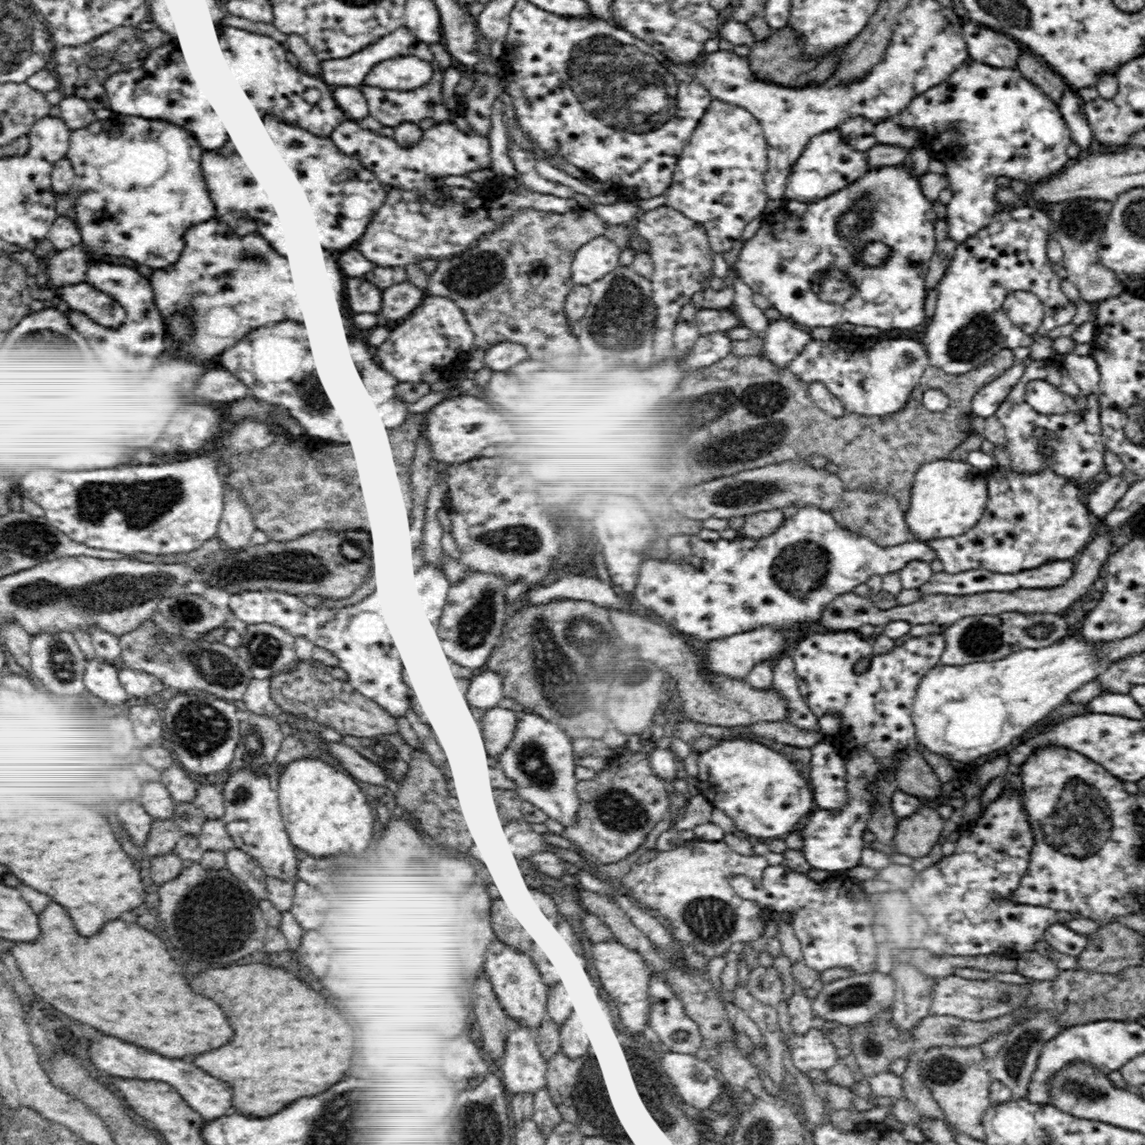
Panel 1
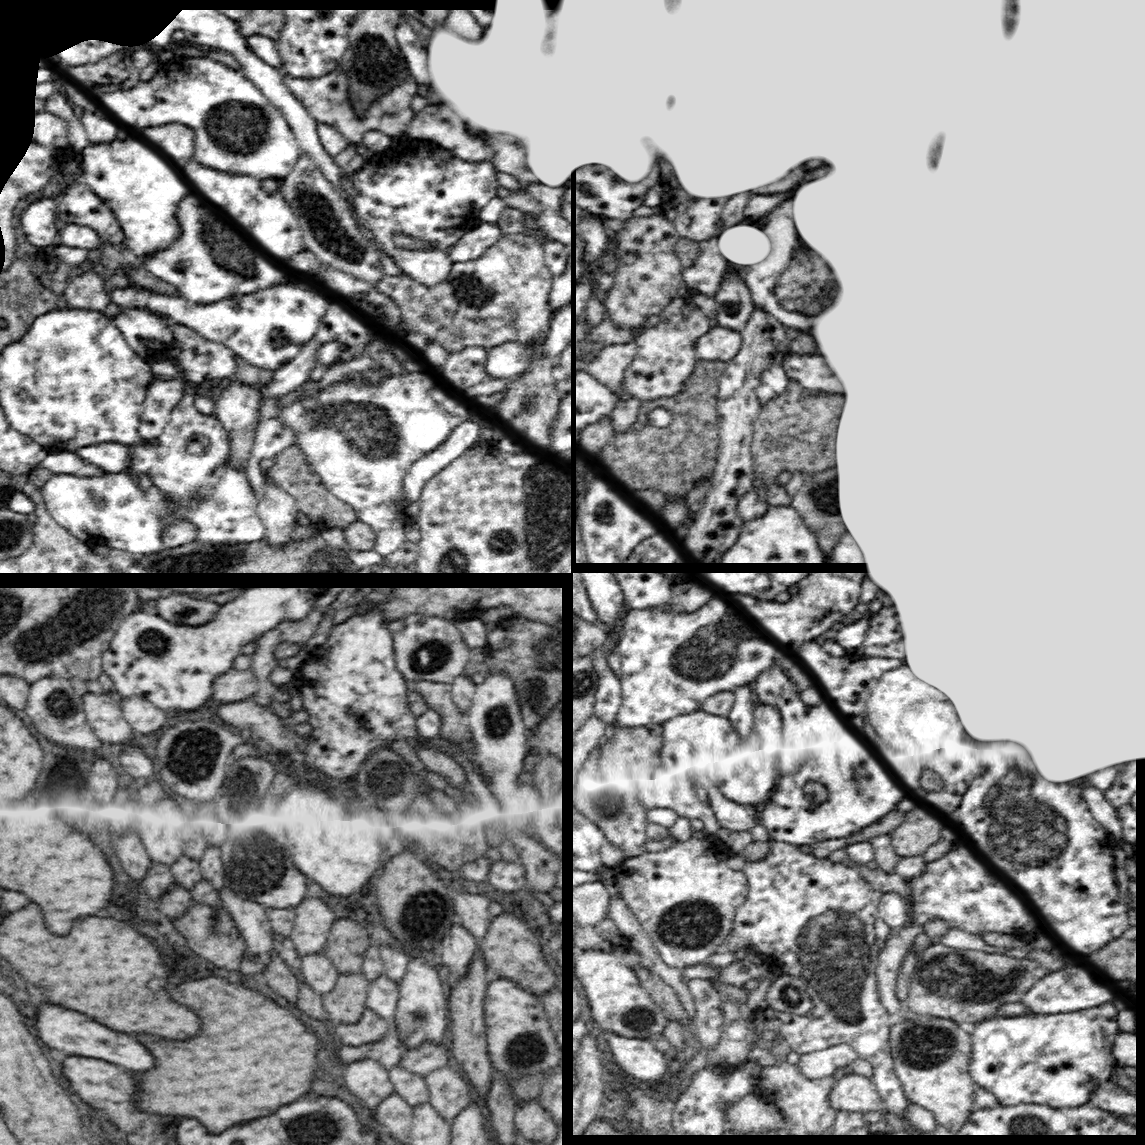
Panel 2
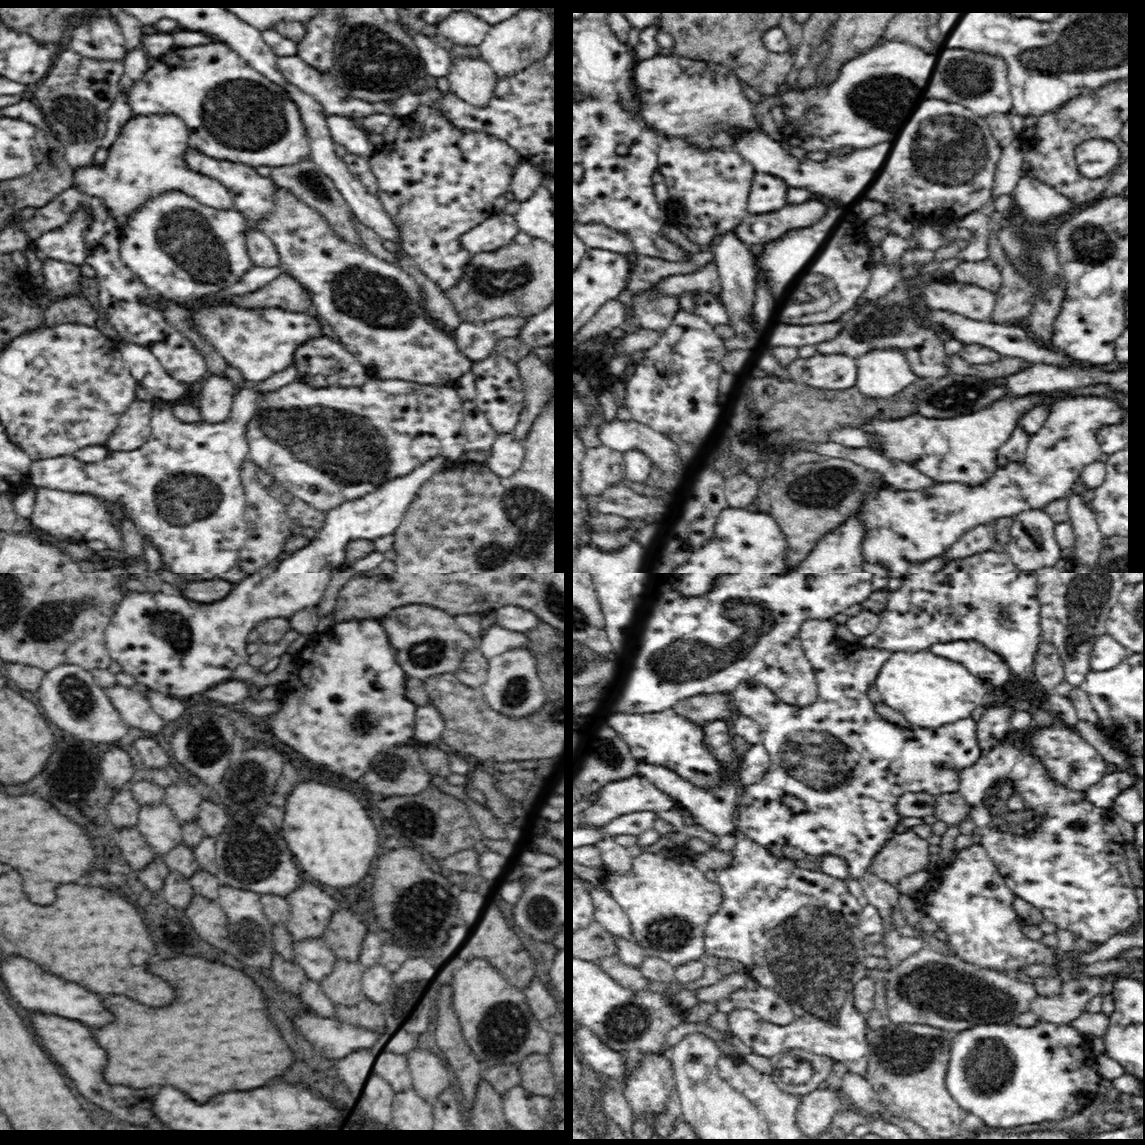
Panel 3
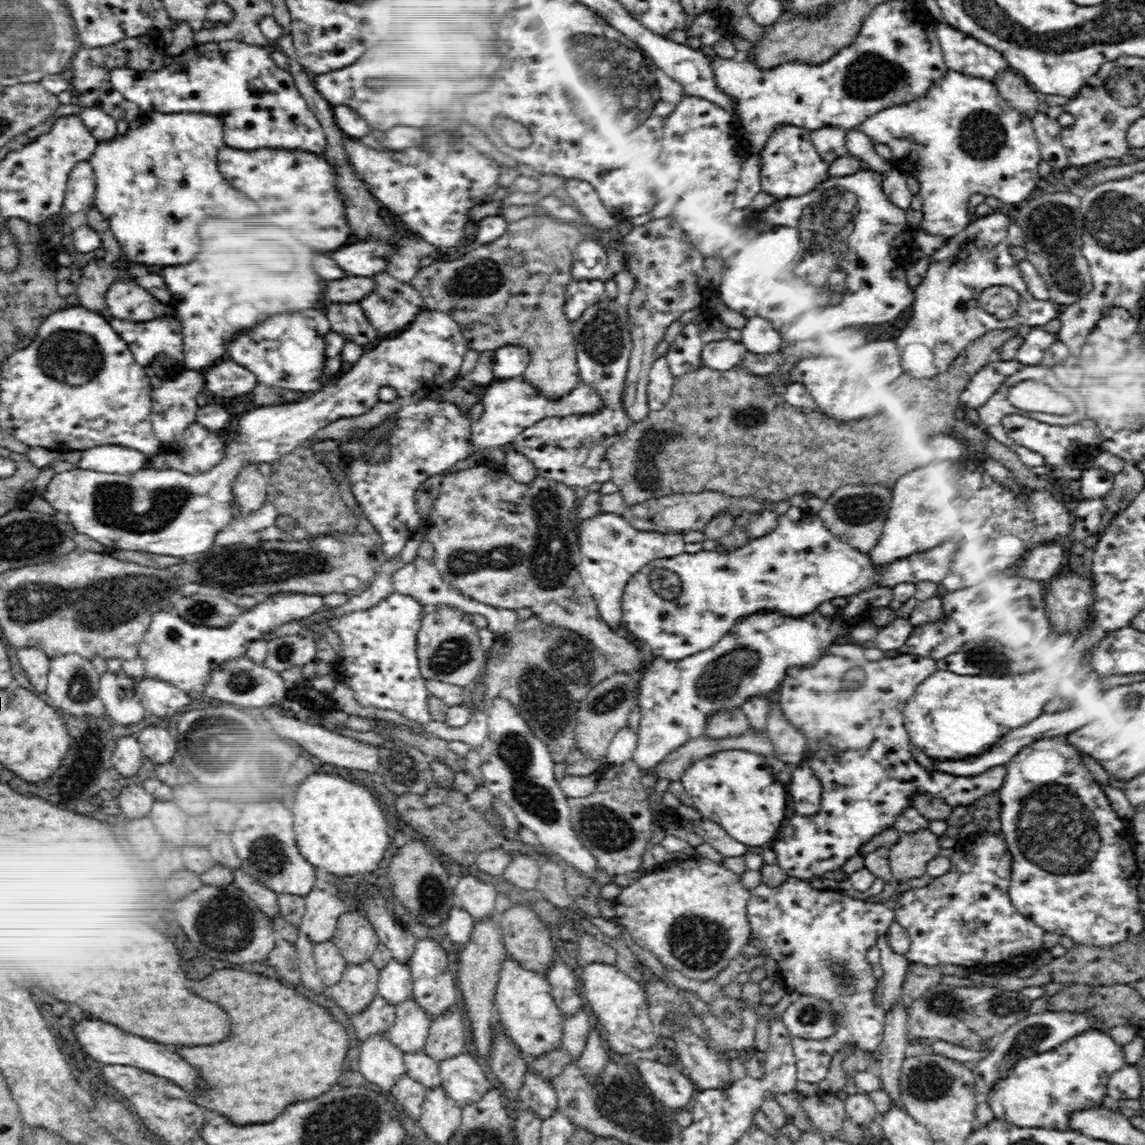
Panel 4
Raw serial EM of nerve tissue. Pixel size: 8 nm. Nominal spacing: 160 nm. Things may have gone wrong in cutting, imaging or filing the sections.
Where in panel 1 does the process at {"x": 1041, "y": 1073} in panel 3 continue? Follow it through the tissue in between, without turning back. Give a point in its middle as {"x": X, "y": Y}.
{"x": 1108, "y": 1046}

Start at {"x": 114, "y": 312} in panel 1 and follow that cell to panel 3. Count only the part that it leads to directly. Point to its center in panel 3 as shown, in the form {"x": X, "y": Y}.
{"x": 260, "y": 343}

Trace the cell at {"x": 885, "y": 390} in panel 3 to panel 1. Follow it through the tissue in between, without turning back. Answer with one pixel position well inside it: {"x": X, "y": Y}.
{"x": 968, "y": 329}

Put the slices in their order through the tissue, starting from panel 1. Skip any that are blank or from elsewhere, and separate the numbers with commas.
1, 4, 2, 3

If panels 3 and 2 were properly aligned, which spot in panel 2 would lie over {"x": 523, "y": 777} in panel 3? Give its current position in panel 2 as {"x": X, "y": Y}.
{"x": 505, "y": 787}

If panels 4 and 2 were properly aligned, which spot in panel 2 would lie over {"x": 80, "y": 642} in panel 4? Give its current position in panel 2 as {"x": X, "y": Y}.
{"x": 58, "y": 648}

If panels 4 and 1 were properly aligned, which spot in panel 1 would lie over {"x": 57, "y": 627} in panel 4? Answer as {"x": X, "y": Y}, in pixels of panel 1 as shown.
{"x": 41, "y": 624}

